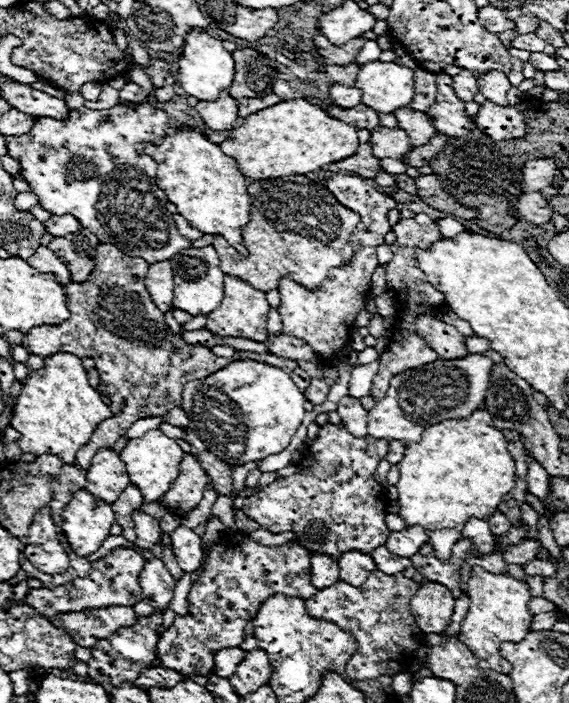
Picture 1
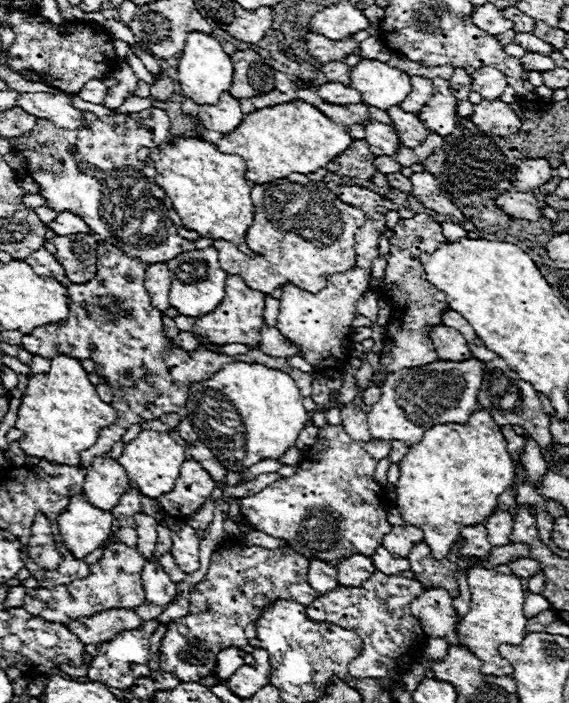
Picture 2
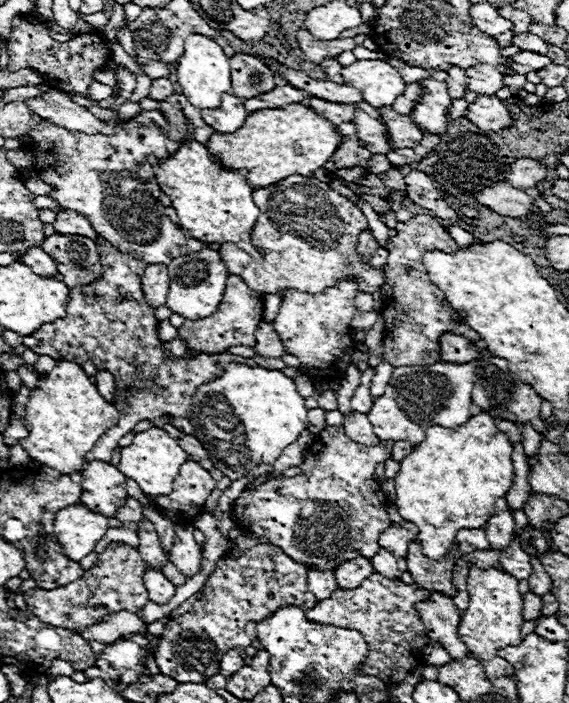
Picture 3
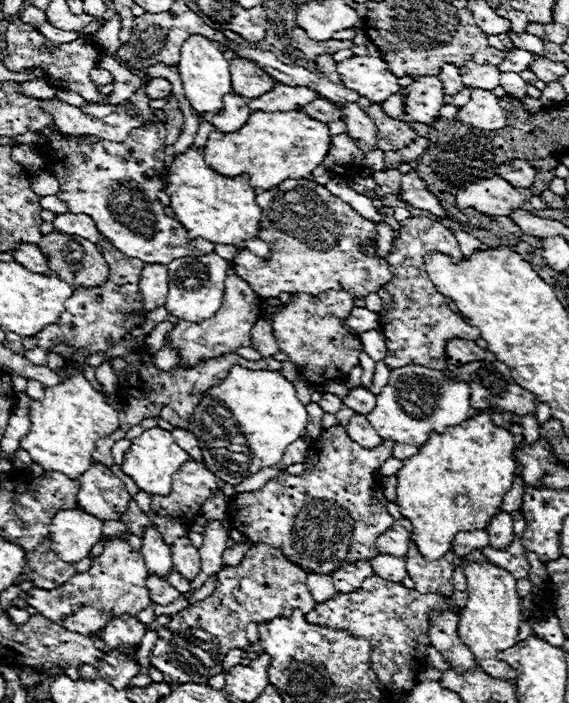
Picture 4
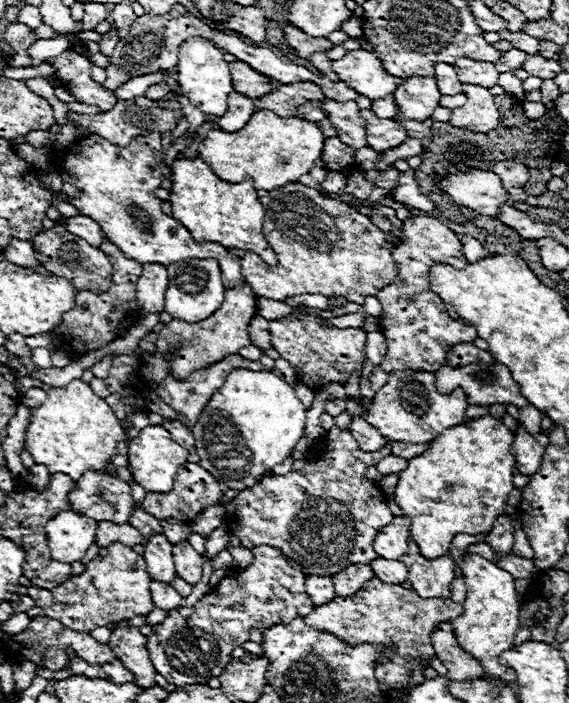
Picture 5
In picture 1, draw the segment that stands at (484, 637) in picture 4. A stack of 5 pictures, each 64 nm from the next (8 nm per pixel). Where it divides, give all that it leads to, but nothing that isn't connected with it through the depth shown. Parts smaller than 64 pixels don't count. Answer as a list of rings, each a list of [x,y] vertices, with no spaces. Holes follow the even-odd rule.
[[[480,566],[472,568],[472,578],[468,582],[470,586],[470,608],[466,618],[460,626],[460,642],[464,642],[470,652],[480,660],[478,666],[484,670],[496,670],[502,674],[510,674],[512,664],[498,654],[498,646],[506,640],[518,642],[524,640],[524,636],[530,632],[532,614],[528,610],[530,604],[530,586],[522,580],[516,580],[506,574],[490,574]]]

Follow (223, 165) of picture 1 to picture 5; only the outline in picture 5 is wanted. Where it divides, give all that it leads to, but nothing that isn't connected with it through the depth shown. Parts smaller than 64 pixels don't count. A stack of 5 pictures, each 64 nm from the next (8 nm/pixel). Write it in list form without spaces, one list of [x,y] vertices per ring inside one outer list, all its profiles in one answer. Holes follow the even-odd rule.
[[[178,158],[172,164],[170,176],[170,204],[172,216],[184,224],[184,228],[192,234],[196,242],[218,242],[226,248],[240,248],[250,250],[262,256],[264,262],[276,264],[274,252],[266,238],[262,236],[264,224],[264,208],[258,200],[258,194],[252,186],[252,180],[246,178],[238,184],[220,180],[202,158]]]

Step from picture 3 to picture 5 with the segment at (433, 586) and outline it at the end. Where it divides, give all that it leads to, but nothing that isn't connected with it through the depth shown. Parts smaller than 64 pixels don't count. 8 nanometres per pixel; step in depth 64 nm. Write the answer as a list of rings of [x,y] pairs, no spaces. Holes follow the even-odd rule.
[[[410,540],[408,552],[400,560],[408,568],[408,580],[416,594],[424,598],[450,598],[450,582],[454,580],[454,560],[450,556],[426,560]]]

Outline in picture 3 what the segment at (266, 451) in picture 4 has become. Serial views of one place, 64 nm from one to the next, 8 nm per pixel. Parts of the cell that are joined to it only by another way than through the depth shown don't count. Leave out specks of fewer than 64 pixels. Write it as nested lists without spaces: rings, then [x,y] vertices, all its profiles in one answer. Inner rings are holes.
[[[232,362],[222,376],[196,390],[190,422],[196,428],[196,438],[208,448],[216,470],[230,480],[238,480],[260,462],[274,464],[282,450],[308,428],[307,412],[292,378],[280,370]]]

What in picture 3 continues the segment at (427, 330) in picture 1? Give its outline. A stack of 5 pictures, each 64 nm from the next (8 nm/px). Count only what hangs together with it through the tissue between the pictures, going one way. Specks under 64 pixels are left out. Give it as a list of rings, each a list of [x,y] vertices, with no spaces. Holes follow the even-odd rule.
[[[444,332],[440,336],[440,358],[444,362],[454,362],[454,364],[462,364],[462,362],[472,362],[478,360],[480,354],[470,346],[470,342],[464,336],[458,336],[454,332]]]

